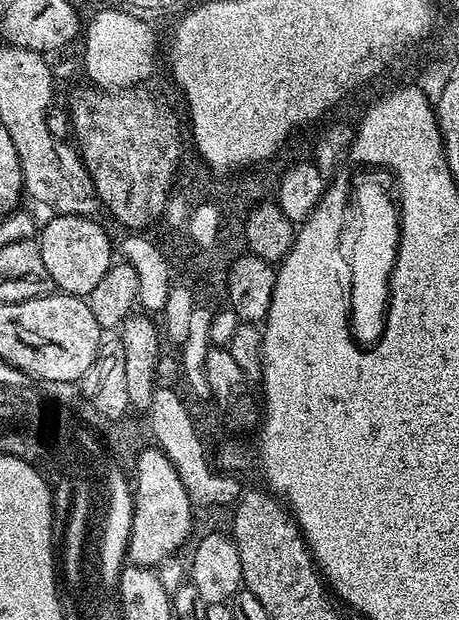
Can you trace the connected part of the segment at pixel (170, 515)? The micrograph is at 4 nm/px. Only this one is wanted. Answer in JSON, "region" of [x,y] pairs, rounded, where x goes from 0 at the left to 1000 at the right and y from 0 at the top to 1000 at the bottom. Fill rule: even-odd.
{"region":[[[340,718],[318,719],[292,748],[288,852],[281,856],[277,906],[292,915],[338,916],[364,895],[381,895],[418,856],[423,813],[379,750]]]}

